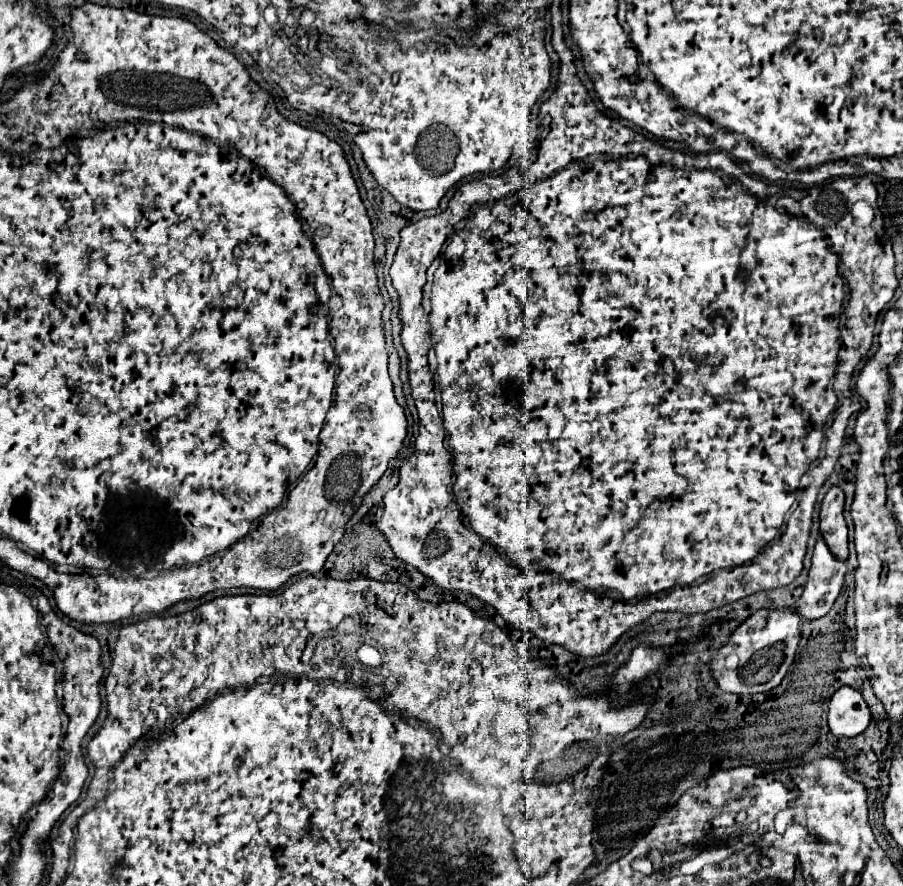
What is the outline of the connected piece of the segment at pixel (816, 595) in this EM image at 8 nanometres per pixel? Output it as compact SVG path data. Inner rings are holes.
M819 536L813 550L813 560L805 590L797 600L799 614L809 620L825 616L843 588L845 572L847 572L847 562L837 560L827 548L823 536Z

